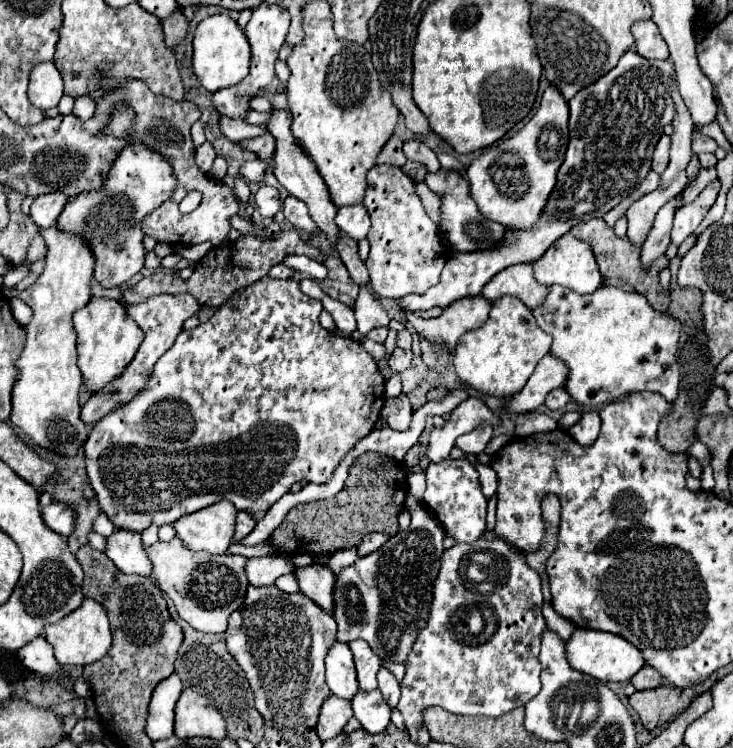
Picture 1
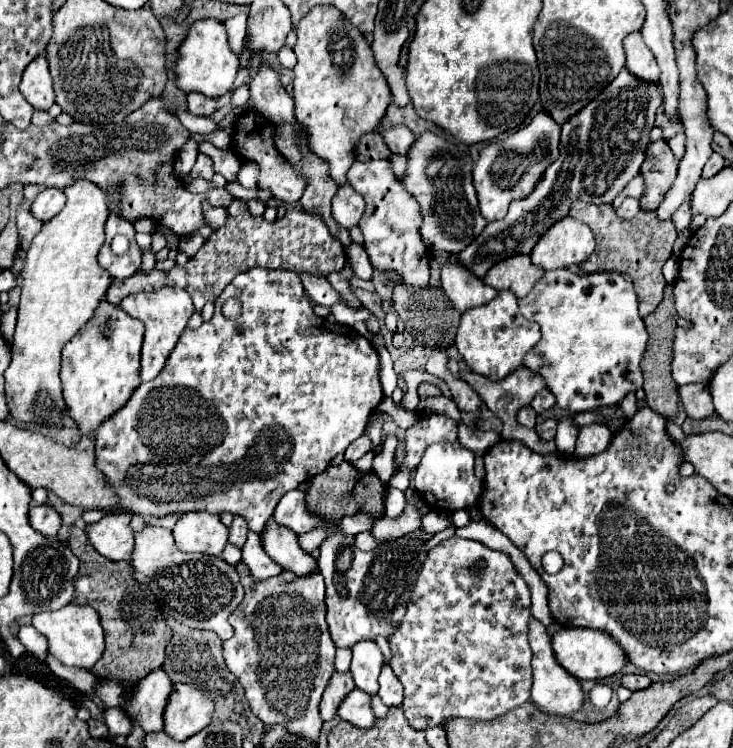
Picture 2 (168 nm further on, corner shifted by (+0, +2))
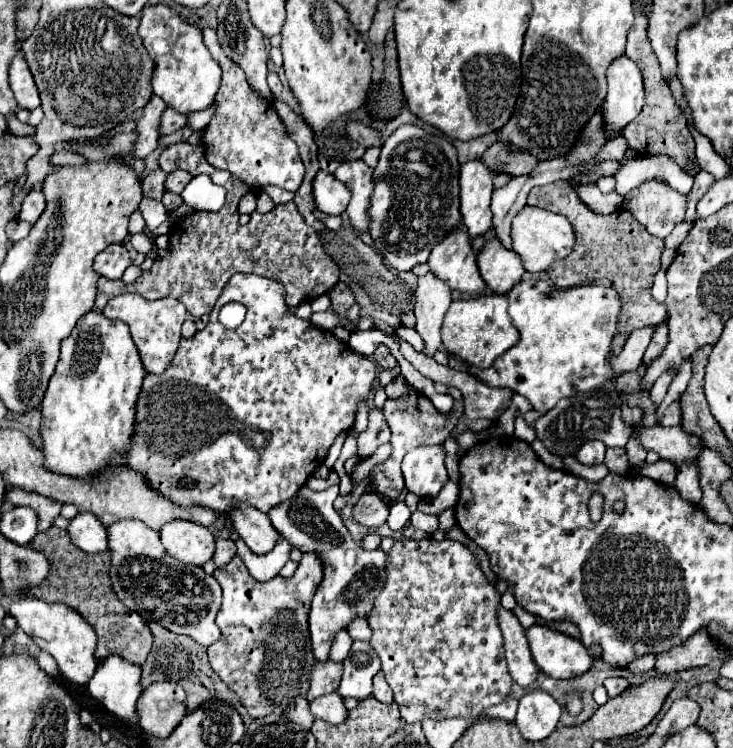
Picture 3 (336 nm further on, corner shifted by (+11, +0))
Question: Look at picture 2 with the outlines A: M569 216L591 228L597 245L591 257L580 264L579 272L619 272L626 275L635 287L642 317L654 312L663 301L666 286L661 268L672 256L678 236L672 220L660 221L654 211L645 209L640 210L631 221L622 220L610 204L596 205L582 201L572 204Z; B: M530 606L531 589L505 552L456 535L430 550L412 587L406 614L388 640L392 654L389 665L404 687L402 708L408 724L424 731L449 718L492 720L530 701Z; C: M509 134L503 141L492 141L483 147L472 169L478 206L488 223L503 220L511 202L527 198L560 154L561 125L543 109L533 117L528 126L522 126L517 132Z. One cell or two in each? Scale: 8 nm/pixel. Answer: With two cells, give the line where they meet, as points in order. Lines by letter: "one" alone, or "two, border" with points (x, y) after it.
A: one
B: one
C: one

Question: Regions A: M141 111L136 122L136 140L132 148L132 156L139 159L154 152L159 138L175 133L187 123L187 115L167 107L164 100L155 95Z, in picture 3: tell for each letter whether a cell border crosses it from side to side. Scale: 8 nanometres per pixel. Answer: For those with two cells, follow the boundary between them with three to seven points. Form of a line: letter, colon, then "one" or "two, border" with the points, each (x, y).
A: two, border (166, 106), (159, 117), (159, 137)

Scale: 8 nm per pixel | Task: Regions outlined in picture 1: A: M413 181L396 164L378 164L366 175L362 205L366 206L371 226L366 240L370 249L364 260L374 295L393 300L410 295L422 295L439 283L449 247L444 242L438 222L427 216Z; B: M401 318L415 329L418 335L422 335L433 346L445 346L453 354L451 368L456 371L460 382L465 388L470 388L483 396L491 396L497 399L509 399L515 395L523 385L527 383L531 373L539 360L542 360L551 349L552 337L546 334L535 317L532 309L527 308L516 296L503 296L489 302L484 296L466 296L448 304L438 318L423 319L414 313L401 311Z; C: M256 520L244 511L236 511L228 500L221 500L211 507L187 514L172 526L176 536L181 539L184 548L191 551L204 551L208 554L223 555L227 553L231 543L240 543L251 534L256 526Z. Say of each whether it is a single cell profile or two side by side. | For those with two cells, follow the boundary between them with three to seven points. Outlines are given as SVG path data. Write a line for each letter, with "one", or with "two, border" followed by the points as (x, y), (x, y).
A: one
B: two, border (492, 303), (486, 320), (479, 327), (474, 327), (467, 331), (456, 342), (453, 351)
C: two, border (237, 511), (234, 527), (232, 542)

